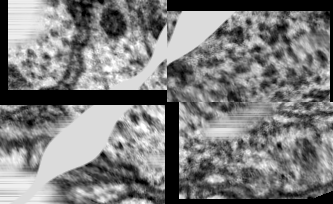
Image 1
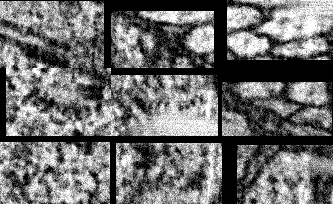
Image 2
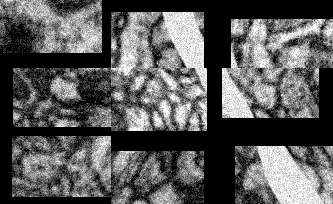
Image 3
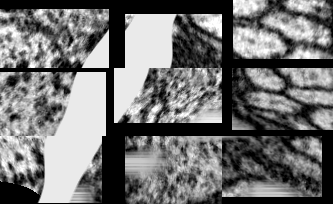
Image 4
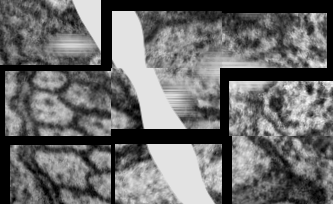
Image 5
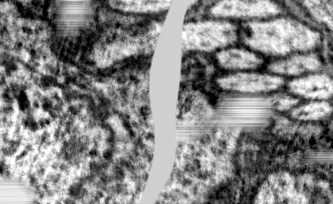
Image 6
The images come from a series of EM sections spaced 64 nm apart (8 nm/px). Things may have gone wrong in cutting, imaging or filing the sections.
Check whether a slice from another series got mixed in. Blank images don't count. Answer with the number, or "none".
3

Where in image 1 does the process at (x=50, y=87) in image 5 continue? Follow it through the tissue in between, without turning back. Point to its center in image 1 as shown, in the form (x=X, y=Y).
(x=4, y=161)

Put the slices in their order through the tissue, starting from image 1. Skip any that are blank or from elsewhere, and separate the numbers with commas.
1, 2, 4, 6, 5

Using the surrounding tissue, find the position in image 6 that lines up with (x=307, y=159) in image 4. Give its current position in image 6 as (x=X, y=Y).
(x=318, y=121)

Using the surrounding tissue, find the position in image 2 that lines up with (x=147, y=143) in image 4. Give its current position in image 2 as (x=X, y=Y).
(x=138, y=157)

